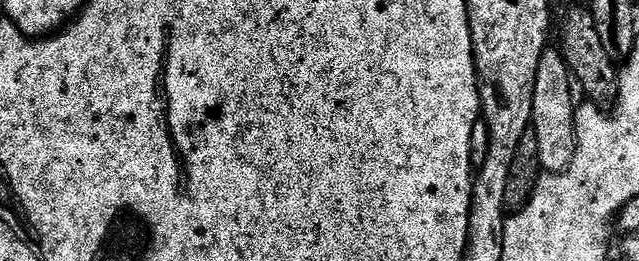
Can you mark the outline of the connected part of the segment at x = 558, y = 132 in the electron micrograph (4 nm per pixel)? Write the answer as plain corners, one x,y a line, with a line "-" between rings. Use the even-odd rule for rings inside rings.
548,48
542,53
537,68
536,86
533,87
531,132
537,140
537,152
541,169
547,173
562,172
575,156
575,114
576,99
572,94
574,84
561,53

